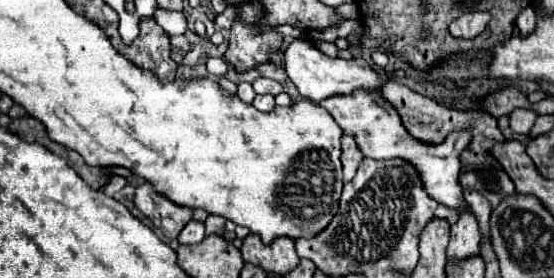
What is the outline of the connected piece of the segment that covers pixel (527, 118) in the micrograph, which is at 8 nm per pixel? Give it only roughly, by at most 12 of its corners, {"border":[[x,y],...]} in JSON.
{"border":[[517,108],[509,116],[509,128],[529,134],[537,114]]}

